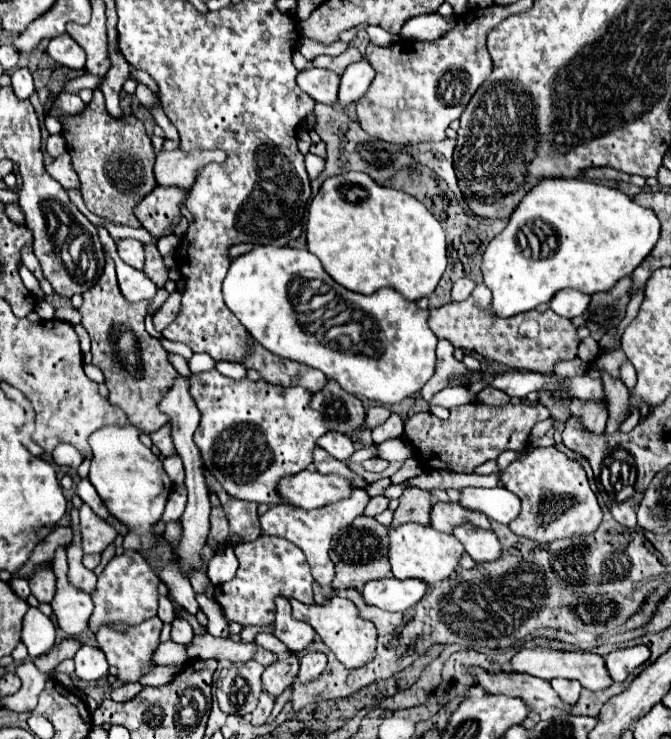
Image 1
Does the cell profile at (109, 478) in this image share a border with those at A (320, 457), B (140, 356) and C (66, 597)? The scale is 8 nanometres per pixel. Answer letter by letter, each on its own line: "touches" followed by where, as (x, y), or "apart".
A: apart
B: touches (135, 425)
C: apart

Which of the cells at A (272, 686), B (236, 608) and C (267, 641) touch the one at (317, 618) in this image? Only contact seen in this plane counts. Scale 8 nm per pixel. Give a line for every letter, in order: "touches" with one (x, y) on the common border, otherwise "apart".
A: apart
B: touches (301, 601)
C: apart

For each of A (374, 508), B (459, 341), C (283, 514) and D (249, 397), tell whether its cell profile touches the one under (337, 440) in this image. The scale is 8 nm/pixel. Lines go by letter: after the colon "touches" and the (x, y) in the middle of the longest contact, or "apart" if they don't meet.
A: apart
B: apart
C: apart
D: touches (320, 437)

